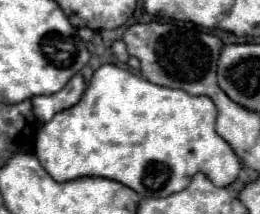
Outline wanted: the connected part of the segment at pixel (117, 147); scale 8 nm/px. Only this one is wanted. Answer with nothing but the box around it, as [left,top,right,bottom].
[34,65,242,197]

